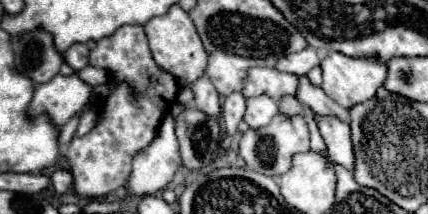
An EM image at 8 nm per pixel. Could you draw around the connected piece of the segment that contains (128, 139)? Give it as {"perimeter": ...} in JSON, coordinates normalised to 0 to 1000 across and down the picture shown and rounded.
{"perimeter":[[[283,121],[269,159],[236,178],[208,252],[208,299],[259,327],[269,421],[236,486],[236,570],[208,626],[175,636],[161,664],[152,748],[171,804],[180,897],[203,925],[241,925],[292,869],[306,822],[311,729],[362,645],[367,589],[409,477],[418,402],[409,355],[357,290],[334,121]]]}

